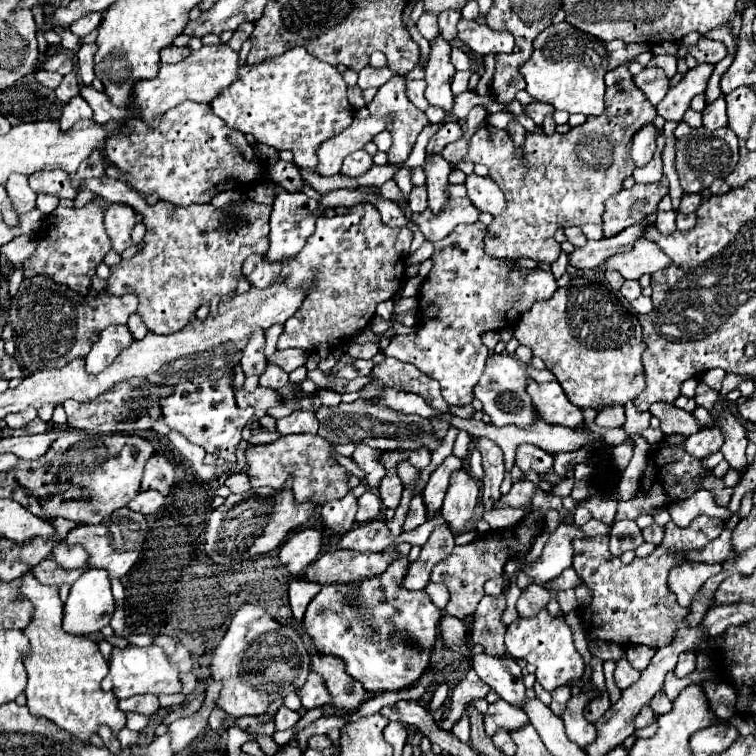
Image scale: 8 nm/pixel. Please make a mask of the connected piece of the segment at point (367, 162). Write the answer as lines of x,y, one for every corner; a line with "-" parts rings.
360,149
360,151
348,155
348,157
342,161
340,173
342,173
342,175
348,175
348,177
360,177
360,175
364,175
372,165
374,165
374,163
372,163
372,157
370,157
364,149

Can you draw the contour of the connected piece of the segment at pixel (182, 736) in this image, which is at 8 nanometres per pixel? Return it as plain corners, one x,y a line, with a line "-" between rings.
208,683
206,689
206,699
204,705
200,707
198,713
194,713
190,719
176,719
172,725
168,725
168,733
170,733
170,743
172,743
172,751
174,753
182,753
186,749
188,743
192,743
208,725
208,717
214,709
214,699
218,697
218,689
220,685

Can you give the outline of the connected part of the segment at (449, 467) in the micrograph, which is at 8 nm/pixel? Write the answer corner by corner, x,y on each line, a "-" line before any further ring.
450,455
432,475
430,475
430,481
422,493
424,497
424,505
426,505
426,515
428,517
434,517
440,513
442,509
442,499
446,495
446,489
448,489
448,483
450,483
450,473
460,469
462,467
462,461
454,455

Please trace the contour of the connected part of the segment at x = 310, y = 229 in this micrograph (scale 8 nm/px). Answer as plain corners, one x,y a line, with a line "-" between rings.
264,167
264,173
260,173
258,183
272,183
274,185
274,205
272,205
272,215
270,215
270,249
268,249
268,259
270,261
280,261
282,257
294,257
296,253
302,251
306,239
314,233
316,219
324,213
320,203
316,199
306,197
304,193
288,193
282,185
274,183
270,177
270,167

